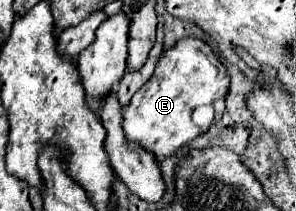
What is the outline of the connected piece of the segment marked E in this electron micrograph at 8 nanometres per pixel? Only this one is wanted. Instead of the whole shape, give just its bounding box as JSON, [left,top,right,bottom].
[123,38,229,158]

